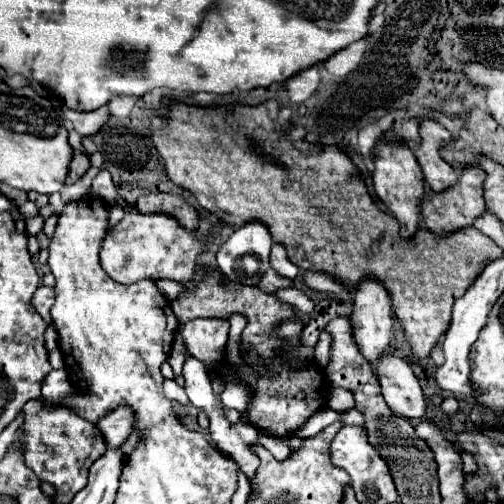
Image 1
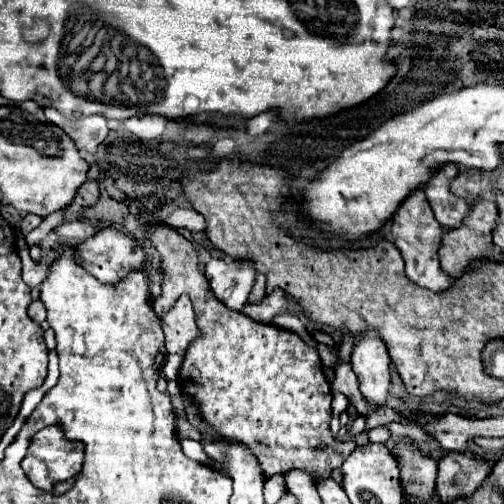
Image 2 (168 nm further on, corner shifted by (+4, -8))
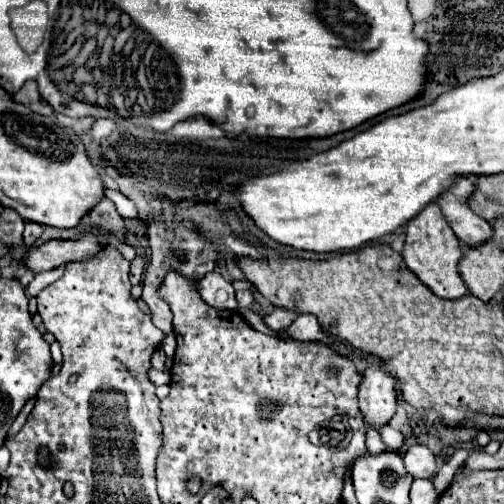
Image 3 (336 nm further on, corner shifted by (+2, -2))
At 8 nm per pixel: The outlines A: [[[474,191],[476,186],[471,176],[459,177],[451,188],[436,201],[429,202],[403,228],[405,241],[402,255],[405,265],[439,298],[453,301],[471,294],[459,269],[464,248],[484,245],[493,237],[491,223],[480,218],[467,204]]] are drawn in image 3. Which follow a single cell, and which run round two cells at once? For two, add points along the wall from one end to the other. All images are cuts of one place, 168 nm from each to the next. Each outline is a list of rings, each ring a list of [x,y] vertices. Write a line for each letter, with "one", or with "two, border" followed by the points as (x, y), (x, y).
A: two, border (435, 201), (455, 238), (464, 247)

